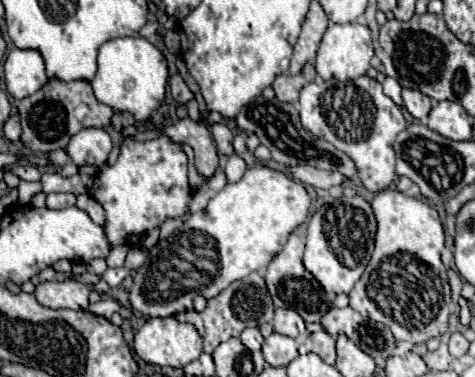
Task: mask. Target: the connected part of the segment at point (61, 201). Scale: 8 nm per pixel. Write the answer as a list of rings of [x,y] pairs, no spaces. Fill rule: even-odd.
[[[47,194],[47,206],[49,208],[69,208],[75,204],[73,194]]]

